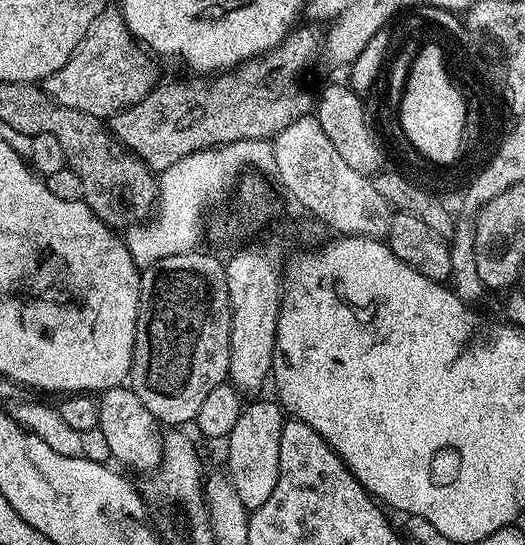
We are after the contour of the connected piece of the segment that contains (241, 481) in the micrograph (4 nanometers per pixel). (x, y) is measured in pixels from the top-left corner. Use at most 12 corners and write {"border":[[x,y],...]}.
{"border":[[244,405],[225,440],[241,504],[261,508],[277,484],[284,411]]}

